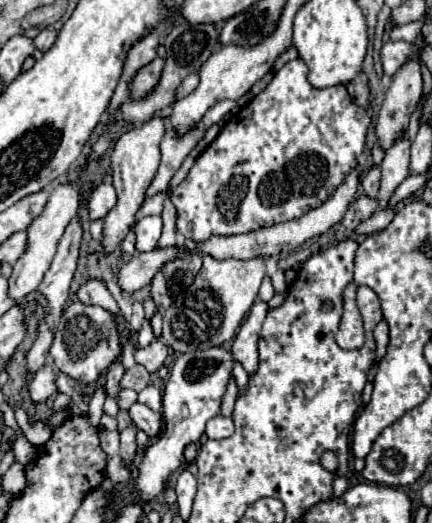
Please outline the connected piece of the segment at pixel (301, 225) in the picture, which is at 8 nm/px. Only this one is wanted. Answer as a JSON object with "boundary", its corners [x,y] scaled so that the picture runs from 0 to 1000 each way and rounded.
{"boundary":[[[833,323],[815,327],[801,338],[801,346],[741,396],[718,400],[699,415],[690,415],[681,423],[667,423],[667,426],[653,426],[653,430],[611,434],[611,438],[588,442],[588,446],[565,446],[565,449],[542,449],[542,453],[491,453],[491,457],[481,457],[472,465],[458,465],[454,484],[477,484],[477,488],[491,488],[500,495],[528,495],[528,491],[583,495],[583,491],[620,491],[620,488],[644,488],[644,484],[671,484],[685,472],[694,472],[699,465],[708,465],[713,457],[745,449],[750,442],[759,442],[769,430],[778,430],[796,415],[806,392],[824,377],[829,346],[833,346]]]}

